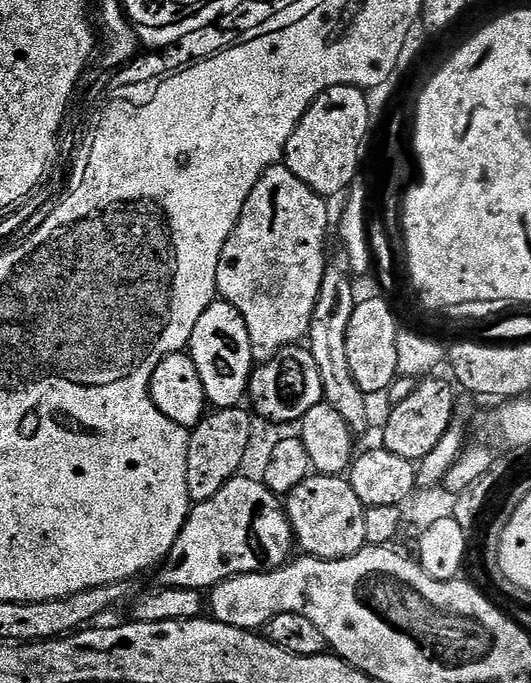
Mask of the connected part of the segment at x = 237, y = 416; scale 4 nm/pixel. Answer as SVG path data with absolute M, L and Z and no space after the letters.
M243 407L217 408L191 429L188 437L188 457L186 458L186 486L188 499L192 502L209 500L226 486L241 471L248 447L252 444L251 411L243 412Z

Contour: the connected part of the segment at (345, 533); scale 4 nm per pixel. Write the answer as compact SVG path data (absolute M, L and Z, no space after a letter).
M309 474L286 496L286 511L295 543L308 556L327 562L358 554L368 544L366 508L344 476Z

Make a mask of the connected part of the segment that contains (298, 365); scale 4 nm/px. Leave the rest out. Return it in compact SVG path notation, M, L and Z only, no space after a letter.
M292 345L284 348L272 360L265 361L253 369L248 381L247 395L257 417L262 416L272 422L294 424L314 406L323 403L326 393L311 349L301 345Z

